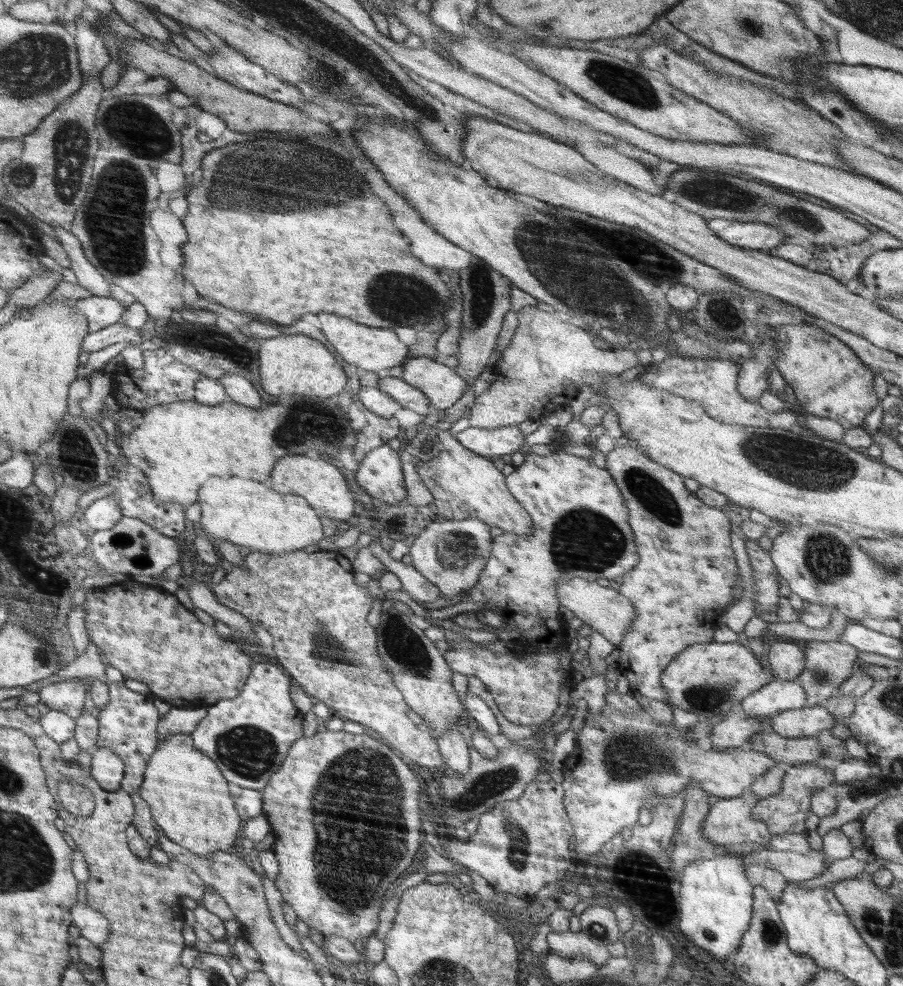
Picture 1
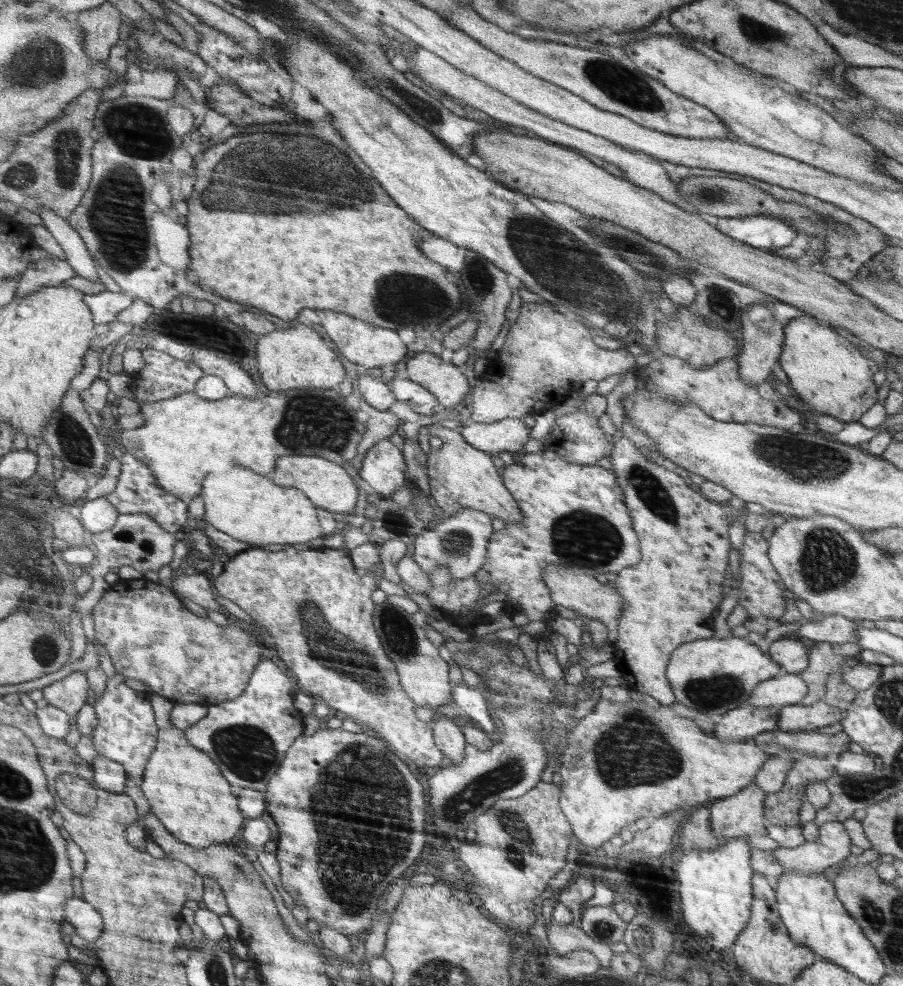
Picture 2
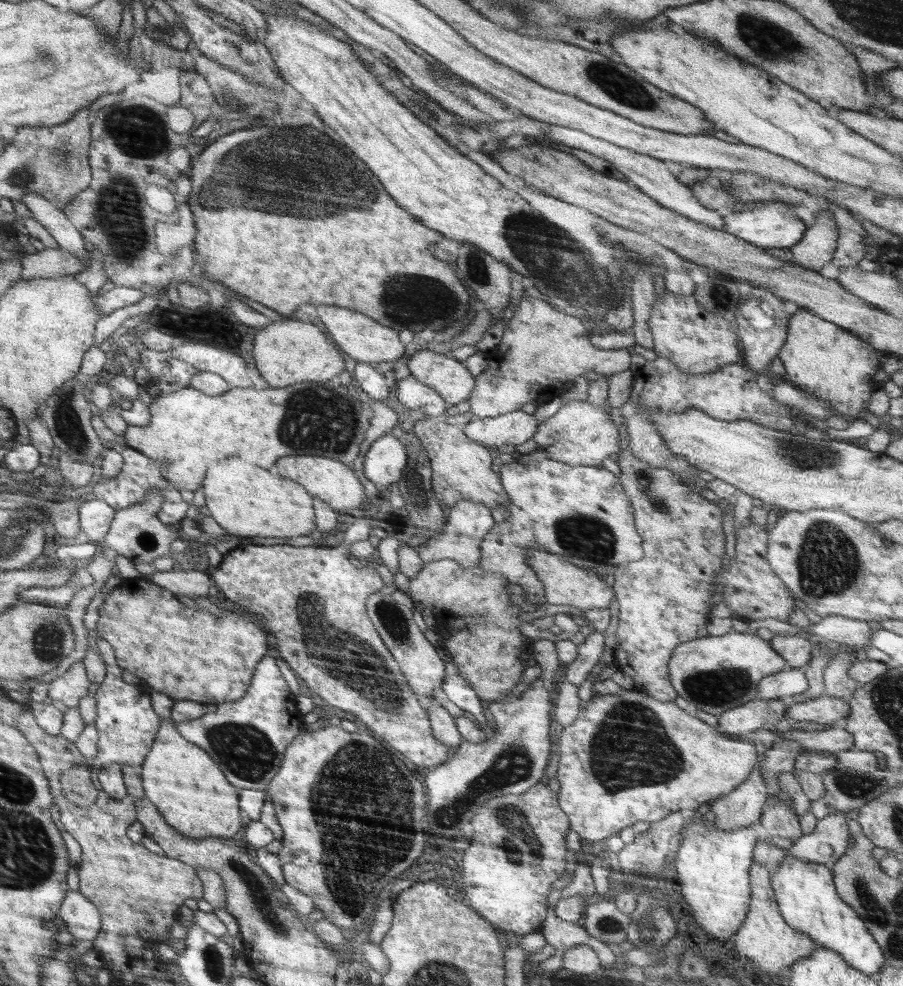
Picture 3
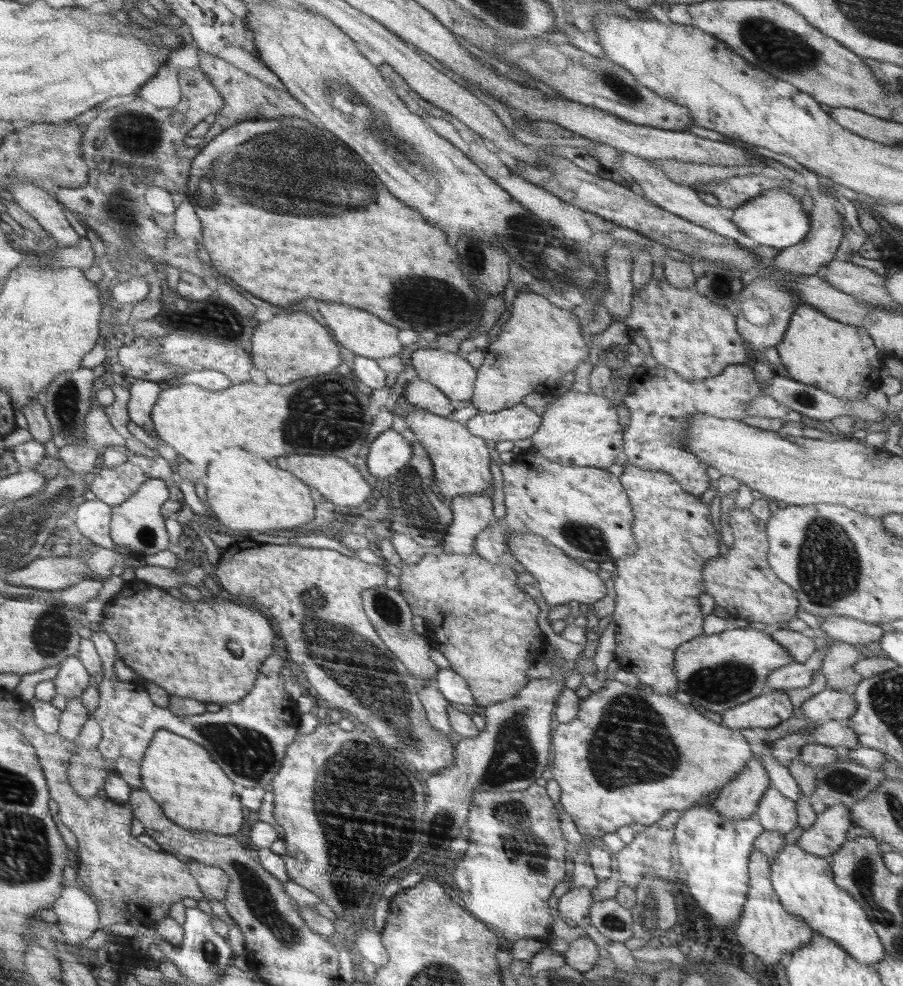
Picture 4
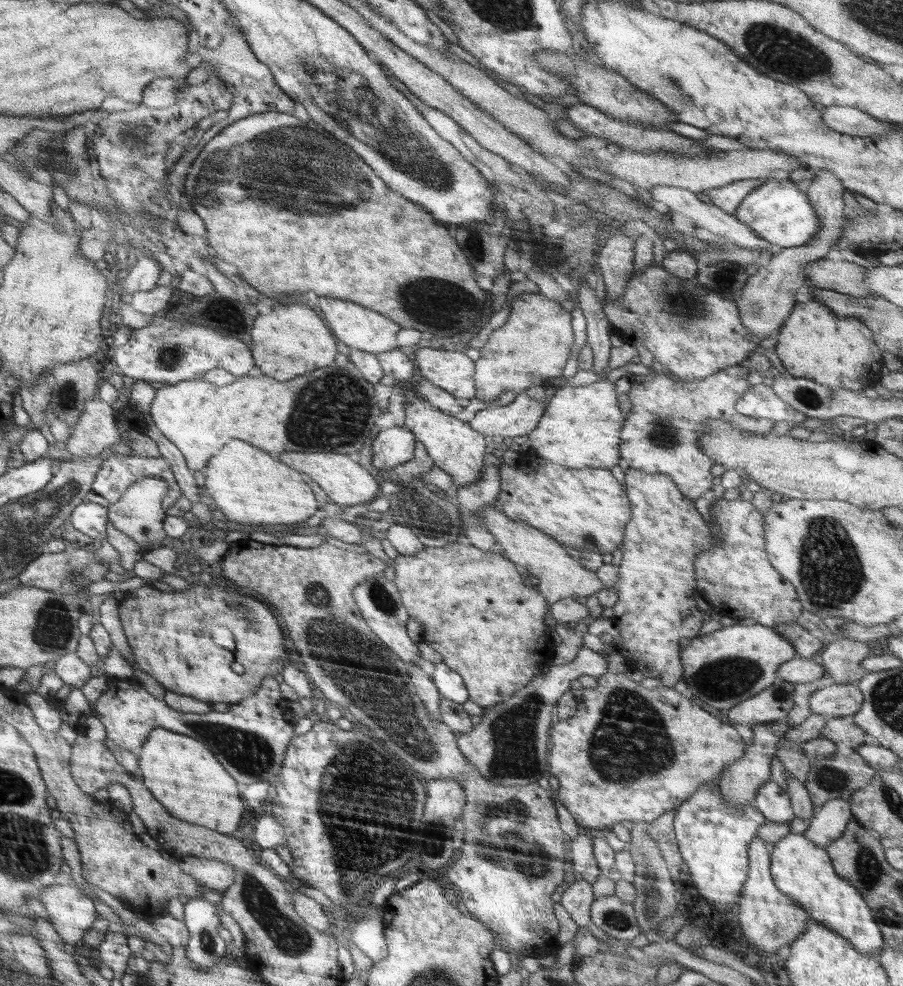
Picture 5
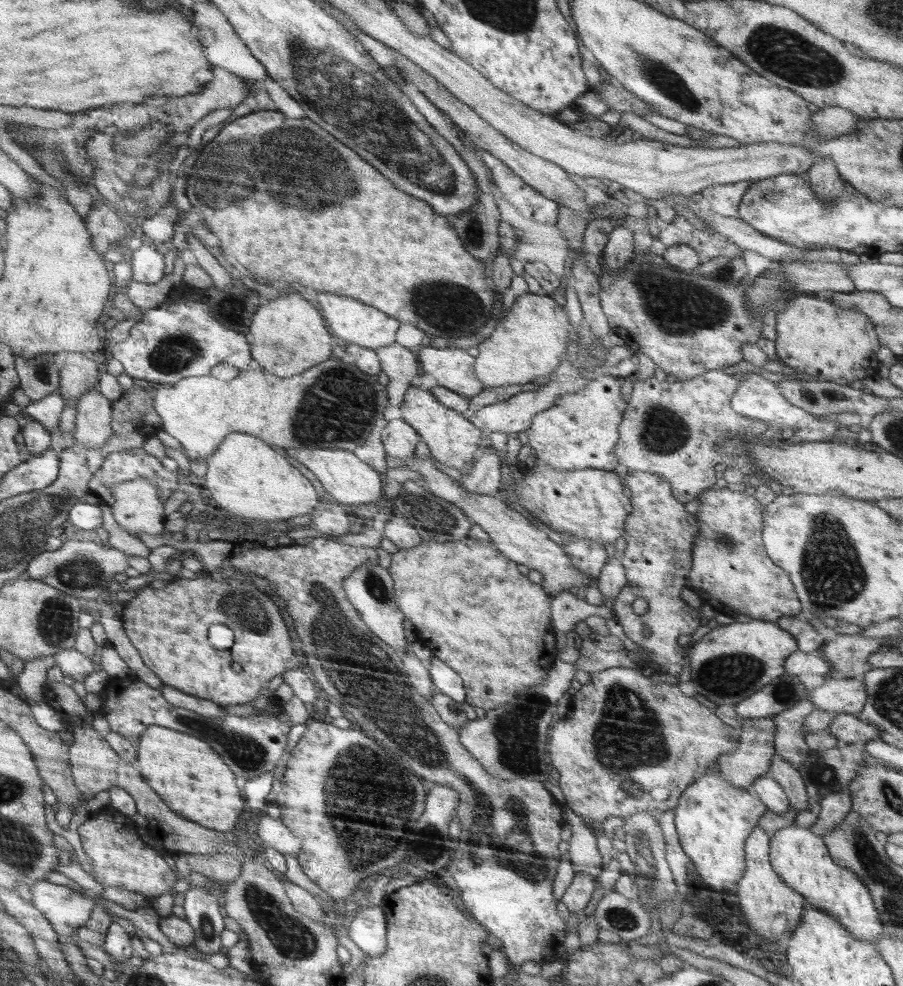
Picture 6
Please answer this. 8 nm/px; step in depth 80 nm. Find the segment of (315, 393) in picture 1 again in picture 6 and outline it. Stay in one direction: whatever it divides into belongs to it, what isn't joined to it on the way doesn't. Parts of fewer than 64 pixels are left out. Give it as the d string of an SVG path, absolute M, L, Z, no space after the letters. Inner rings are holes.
M292 292L260 306L252 316L250 330L253 342L253 357L256 367L270 371L280 378L291 378L296 374L328 360L332 356L332 336L324 326L316 307Z

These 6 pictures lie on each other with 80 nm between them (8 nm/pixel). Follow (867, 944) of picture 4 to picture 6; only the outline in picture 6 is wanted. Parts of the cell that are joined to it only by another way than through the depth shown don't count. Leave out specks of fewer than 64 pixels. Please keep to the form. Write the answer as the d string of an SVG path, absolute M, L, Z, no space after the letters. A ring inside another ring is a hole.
M793 823L779 830L773 837L774 850L769 850L769 857L774 858L773 870L778 870L782 883L804 895L806 904L828 911L854 938L869 942L879 939L883 926L869 891L862 885L856 872L845 866L838 866L833 861L822 836L814 833L812 828L796 827Z

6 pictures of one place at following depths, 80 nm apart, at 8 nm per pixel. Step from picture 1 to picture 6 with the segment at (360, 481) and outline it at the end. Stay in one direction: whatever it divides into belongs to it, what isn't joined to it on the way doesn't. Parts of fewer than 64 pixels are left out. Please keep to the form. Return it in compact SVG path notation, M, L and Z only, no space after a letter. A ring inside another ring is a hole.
M403 418L393 419L384 429L377 431L377 435L386 459L410 458L421 441L420 435Z

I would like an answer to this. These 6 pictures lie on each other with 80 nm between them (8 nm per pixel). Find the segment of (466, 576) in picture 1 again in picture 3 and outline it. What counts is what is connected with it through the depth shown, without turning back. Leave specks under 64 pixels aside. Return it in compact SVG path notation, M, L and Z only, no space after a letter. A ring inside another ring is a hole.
M462 500L449 507L446 512L447 522L442 527L442 534L438 534L436 538L431 538L428 542L416 547L420 558L425 563L449 558L461 564L462 568L471 568L471 566L479 564L483 556L480 551L480 543L489 530L495 526L490 509L485 504L471 500Z

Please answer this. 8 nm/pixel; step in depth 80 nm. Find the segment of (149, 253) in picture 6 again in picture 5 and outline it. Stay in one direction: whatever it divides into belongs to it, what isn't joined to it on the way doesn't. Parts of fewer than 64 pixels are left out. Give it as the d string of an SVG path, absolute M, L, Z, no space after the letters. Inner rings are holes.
M139 250L132 251L132 266L122 275L122 294L134 295L136 292L148 292L154 289L164 270L160 262L148 258Z

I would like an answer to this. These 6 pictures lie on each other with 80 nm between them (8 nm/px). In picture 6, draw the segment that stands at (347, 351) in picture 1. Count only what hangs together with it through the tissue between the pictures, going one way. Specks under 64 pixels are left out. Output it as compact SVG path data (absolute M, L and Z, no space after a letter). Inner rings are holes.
M326 292L317 294L316 302L320 305L322 315L325 316L326 322L329 323L330 330L334 332L337 338L346 340L348 343L371 348L372 350L395 342L401 323L394 319L393 316L386 315L386 312L378 310L377 307L362 303L358 299L346 297L345 295Z

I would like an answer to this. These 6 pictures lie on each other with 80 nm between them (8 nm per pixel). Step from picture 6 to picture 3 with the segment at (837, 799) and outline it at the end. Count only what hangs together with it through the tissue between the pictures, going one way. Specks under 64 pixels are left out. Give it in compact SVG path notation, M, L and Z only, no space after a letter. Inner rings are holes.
M846 813L827 815L817 821L816 828L810 834L802 835L786 849L785 854L832 868L848 848L851 828L852 823Z

